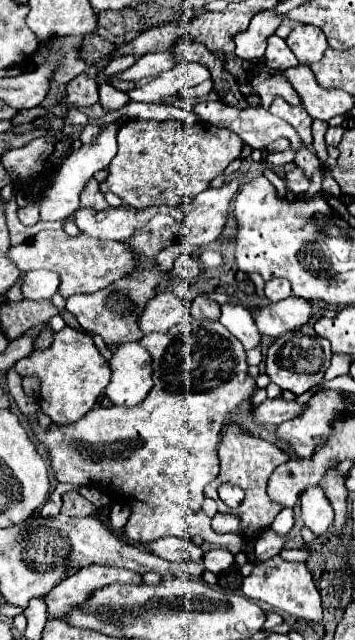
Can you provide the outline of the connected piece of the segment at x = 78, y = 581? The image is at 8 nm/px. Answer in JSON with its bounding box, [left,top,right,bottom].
[47,564,141,620]

